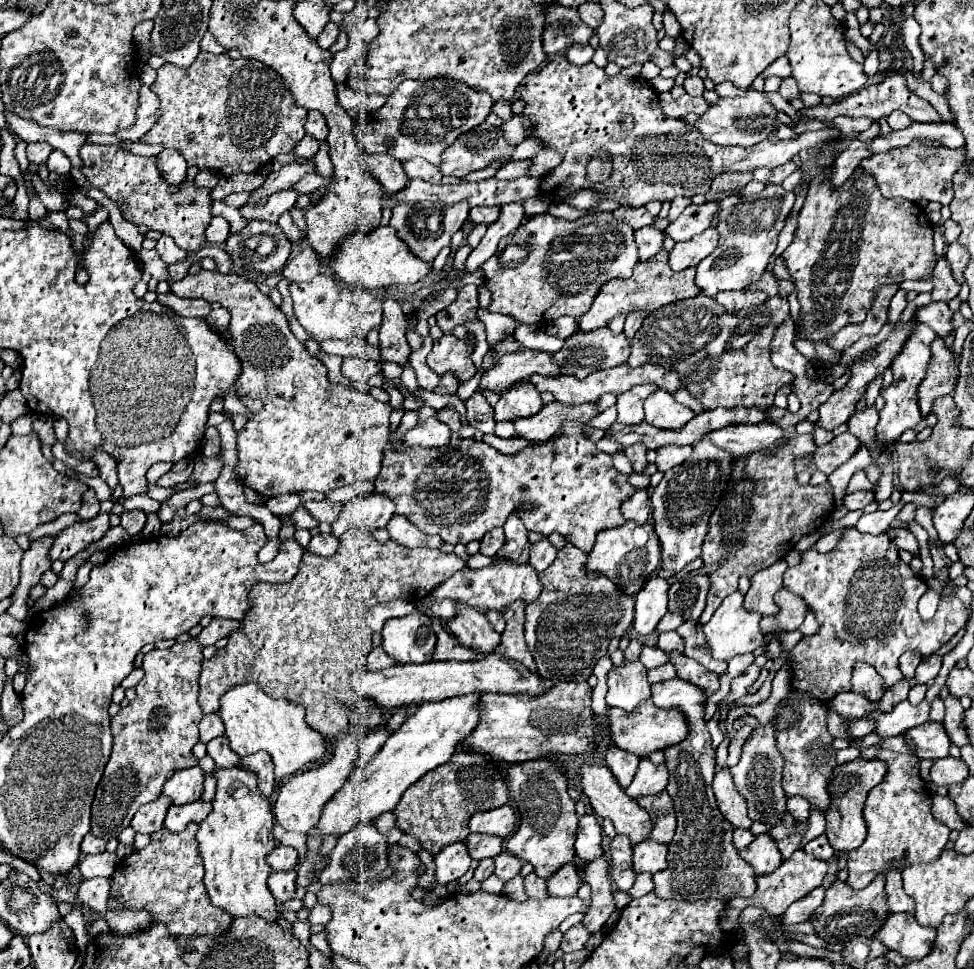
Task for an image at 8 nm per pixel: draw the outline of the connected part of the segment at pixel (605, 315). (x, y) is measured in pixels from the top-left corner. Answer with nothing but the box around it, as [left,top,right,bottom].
[579,248,699,332]

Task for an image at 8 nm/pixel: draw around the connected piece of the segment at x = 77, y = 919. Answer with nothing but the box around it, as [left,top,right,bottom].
[63,906,89,936]

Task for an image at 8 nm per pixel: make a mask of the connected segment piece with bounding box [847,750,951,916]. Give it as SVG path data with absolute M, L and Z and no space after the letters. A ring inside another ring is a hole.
M883 750L875 758L887 762L887 774L879 786L875 786L865 802L863 816L867 822L867 838L865 842L849 852L849 878L847 884L851 888L865 888L875 876L885 876L885 892L887 906L891 912L915 914L915 906L909 896L903 892L901 870L913 862L931 862L939 856L949 840L949 828L937 822L931 814L931 792L927 784L919 776L919 758L915 754L897 754Z

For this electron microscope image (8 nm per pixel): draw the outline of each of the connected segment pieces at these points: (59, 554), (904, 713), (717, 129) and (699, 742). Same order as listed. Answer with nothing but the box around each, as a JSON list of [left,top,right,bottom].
[[49,512,109,560],[865,700,929,738],[695,90,779,146],[653,678,755,900]]

